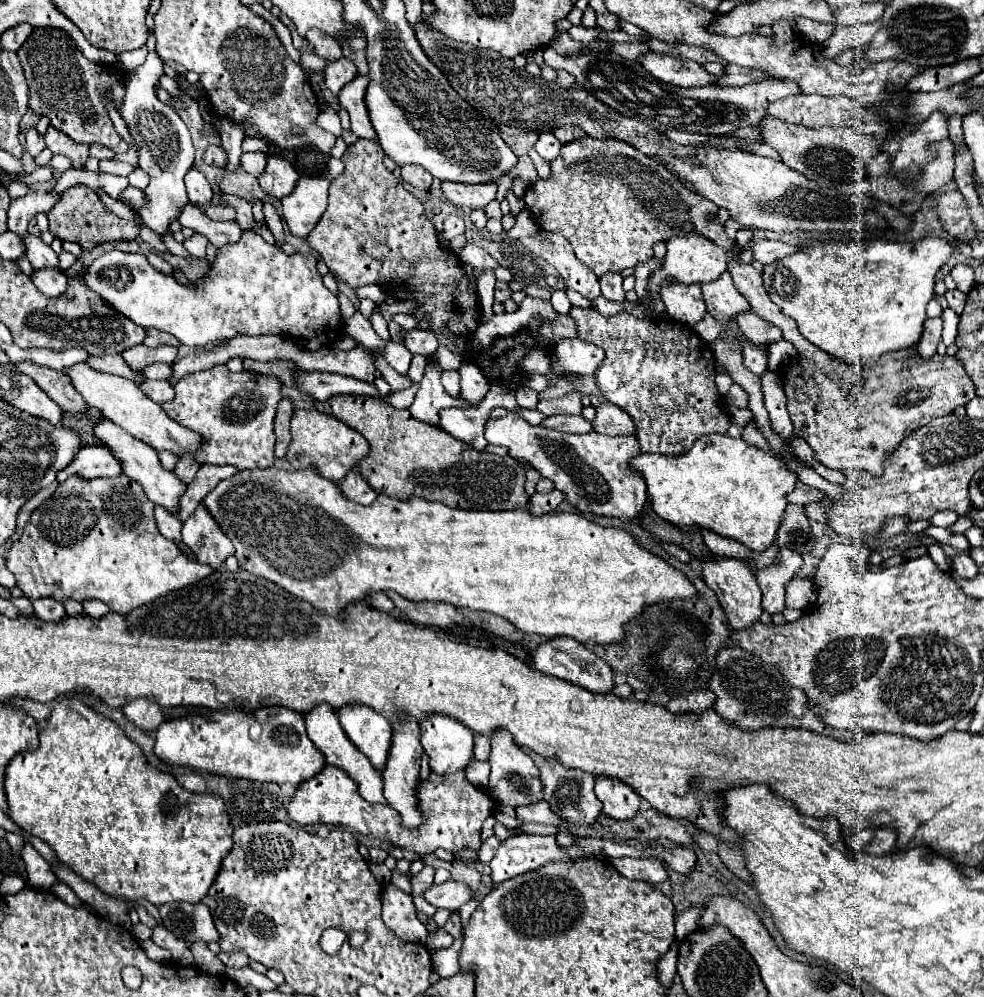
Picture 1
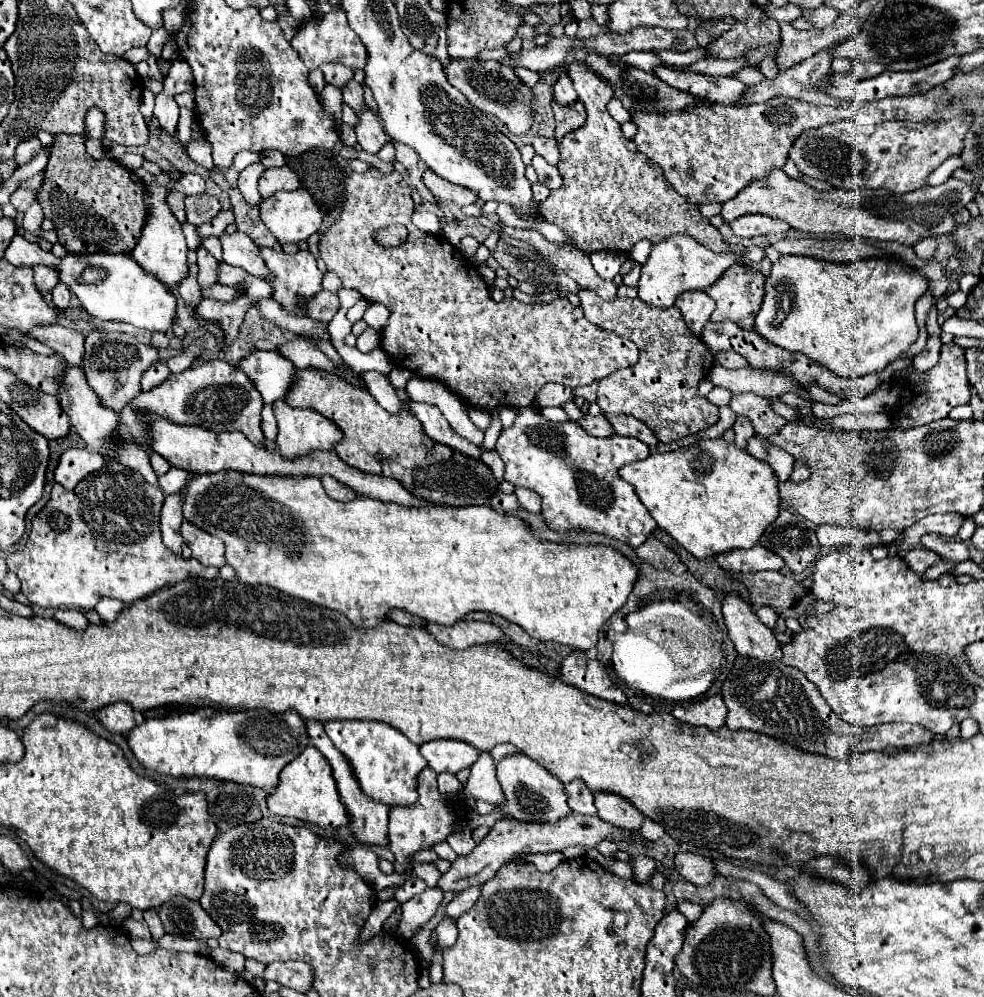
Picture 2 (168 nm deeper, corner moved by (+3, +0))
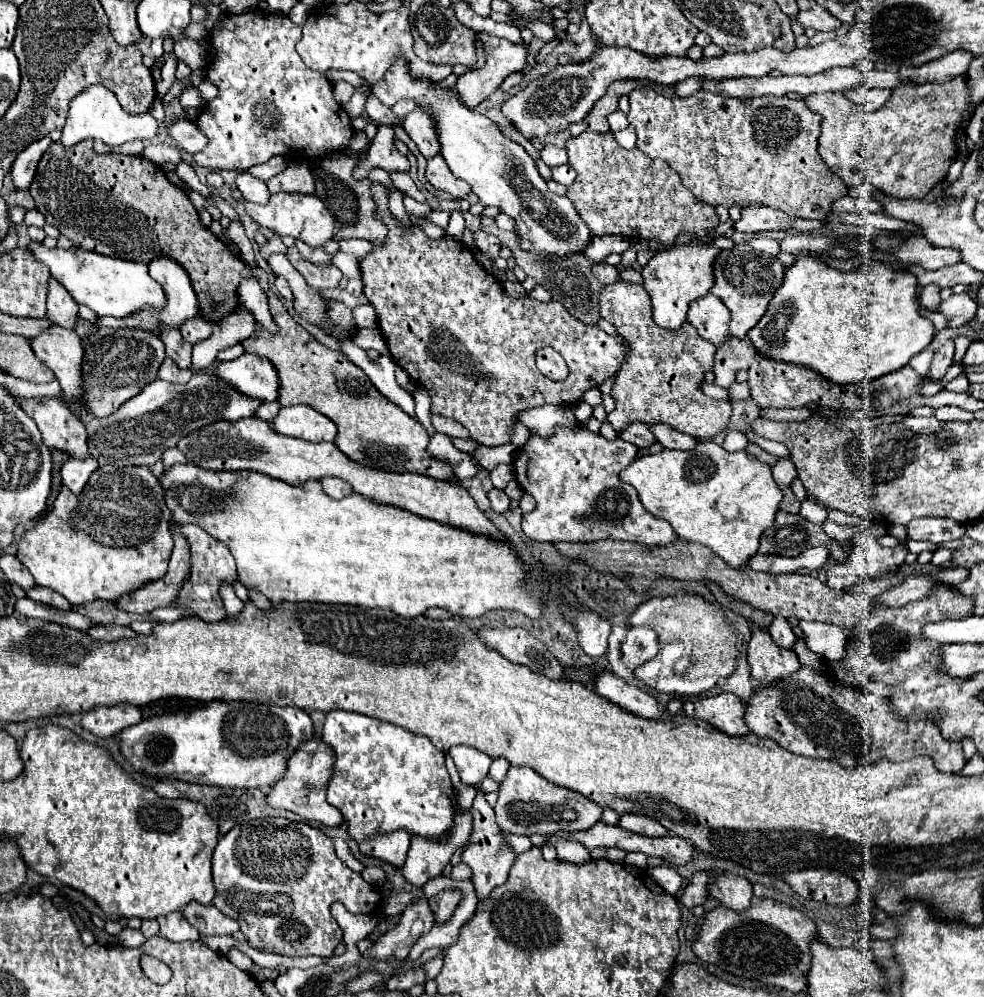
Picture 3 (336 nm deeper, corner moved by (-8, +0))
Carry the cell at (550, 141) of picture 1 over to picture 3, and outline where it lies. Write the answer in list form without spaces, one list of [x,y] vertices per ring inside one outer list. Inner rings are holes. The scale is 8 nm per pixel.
[[[544,146],[542,150],[542,160],[554,168],[554,166],[560,166],[560,164],[566,164],[568,162],[568,156],[566,156],[566,150],[564,148],[558,148],[558,146]]]

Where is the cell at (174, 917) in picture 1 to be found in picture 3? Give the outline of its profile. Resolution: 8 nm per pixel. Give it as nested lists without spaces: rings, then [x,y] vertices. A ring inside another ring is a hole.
[[[190,902],[184,908],[184,918],[202,934],[202,936],[220,936],[234,934],[240,930],[240,924],[232,918],[224,916],[216,906],[202,906],[198,902]]]

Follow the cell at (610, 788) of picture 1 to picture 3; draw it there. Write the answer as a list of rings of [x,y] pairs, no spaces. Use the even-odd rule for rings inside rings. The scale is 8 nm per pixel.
[[[638,814],[620,816],[620,826],[628,832],[642,834],[642,836],[648,836],[648,838],[662,838],[662,836],[668,834],[668,830],[660,822],[646,818],[646,816],[638,816]]]

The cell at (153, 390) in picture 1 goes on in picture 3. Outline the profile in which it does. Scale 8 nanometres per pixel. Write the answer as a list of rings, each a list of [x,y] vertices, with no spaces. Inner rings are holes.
[[[164,358],[158,370],[158,378],[166,382],[174,382],[174,384],[186,384],[192,378],[192,370],[180,370],[172,358]]]

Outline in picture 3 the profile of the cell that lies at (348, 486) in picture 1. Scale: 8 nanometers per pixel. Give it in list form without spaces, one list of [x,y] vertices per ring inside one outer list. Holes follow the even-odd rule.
[[[322,478],[320,484],[322,484],[322,490],[324,490],[328,496],[332,496],[332,498],[344,498],[344,496],[352,494],[350,484],[346,484],[346,482],[340,480],[340,478]]]

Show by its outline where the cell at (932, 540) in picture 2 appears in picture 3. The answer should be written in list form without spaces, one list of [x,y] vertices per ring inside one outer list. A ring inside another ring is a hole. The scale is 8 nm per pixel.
[[[916,518],[906,526],[906,534],[910,540],[930,540],[934,544],[959,539],[965,533],[964,524],[956,524],[954,520],[944,518]]]

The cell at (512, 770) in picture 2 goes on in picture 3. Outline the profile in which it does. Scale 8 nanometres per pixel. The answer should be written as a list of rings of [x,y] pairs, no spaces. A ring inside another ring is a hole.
[[[510,766],[506,780],[500,782],[498,802],[496,802],[496,822],[502,830],[512,834],[542,834],[552,836],[560,830],[564,832],[580,832],[588,830],[598,820],[602,820],[602,808],[582,794],[550,784],[538,772],[528,766]]]

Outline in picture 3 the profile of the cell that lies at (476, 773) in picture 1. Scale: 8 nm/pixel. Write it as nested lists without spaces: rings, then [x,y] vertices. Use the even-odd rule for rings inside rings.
[[[478,792],[476,800],[474,800],[474,806],[470,810],[473,820],[473,830],[470,837],[470,846],[464,850],[462,854],[462,862],[468,864],[474,872],[472,880],[476,884],[476,890],[478,890],[478,898],[488,898],[488,894],[506,882],[508,878],[508,872],[510,872],[510,866],[514,864],[516,860],[516,852],[512,850],[512,846],[504,840],[502,836],[502,828],[496,824],[494,820],[494,808],[484,800],[484,792]]]

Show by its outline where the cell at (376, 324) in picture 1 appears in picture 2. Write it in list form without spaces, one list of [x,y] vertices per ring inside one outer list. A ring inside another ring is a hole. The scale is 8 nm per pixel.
[[[361,372],[361,376],[365,378],[365,384],[369,388],[369,394],[389,412],[397,412],[399,406],[407,408],[405,402],[401,402],[395,394],[395,388],[389,384],[389,378],[379,374],[379,372]]]

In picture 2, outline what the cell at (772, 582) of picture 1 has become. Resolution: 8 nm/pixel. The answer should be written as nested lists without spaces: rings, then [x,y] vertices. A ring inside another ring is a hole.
[[[771,606],[757,608],[757,616],[759,616],[759,620],[761,620],[765,626],[769,626],[769,628],[773,628],[775,622],[777,622],[777,612],[775,612]]]

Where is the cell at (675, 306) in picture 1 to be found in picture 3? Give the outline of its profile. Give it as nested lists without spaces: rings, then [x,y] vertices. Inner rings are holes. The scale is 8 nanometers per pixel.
[[[706,294],[690,304],[688,322],[698,330],[698,334],[710,340],[716,348],[724,346],[730,334],[730,310],[726,310],[724,302],[714,298],[714,294]]]

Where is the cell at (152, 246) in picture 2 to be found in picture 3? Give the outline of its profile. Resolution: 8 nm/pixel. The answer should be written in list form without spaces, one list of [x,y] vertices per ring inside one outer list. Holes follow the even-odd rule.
[[[160,256],[160,258],[154,258],[150,262],[150,276],[164,288],[164,294],[166,294],[166,306],[162,310],[138,310],[138,314],[130,314],[126,318],[114,318],[114,317],[99,317],[94,324],[90,325],[87,336],[93,334],[96,330],[102,327],[108,327],[113,329],[118,328],[140,328],[140,330],[146,330],[146,332],[158,332],[162,330],[164,326],[170,326],[170,328],[180,328],[188,318],[194,318],[198,316],[198,300],[196,300],[196,294],[194,294],[194,288],[190,284],[190,278],[186,274],[186,270],[174,262],[172,258],[166,258],[166,256]]]

